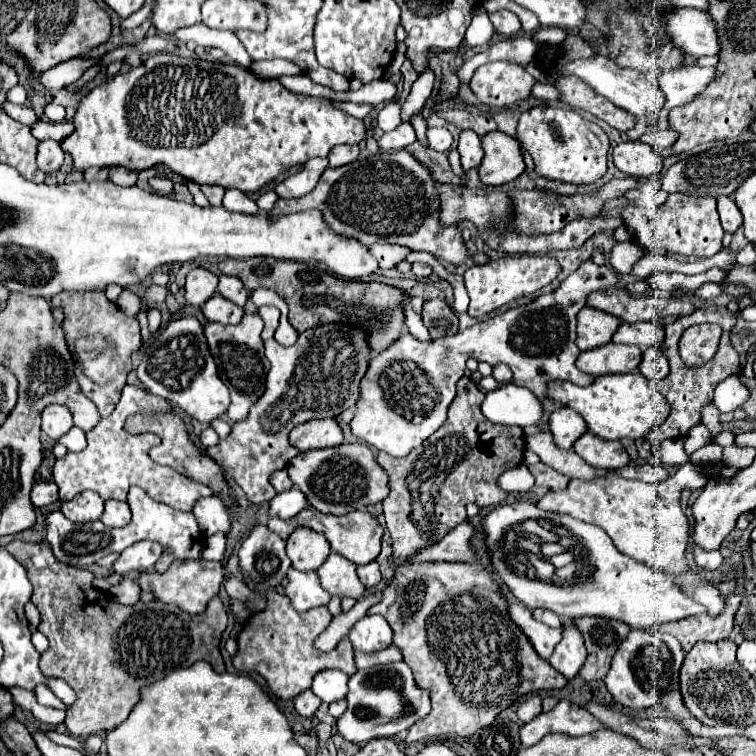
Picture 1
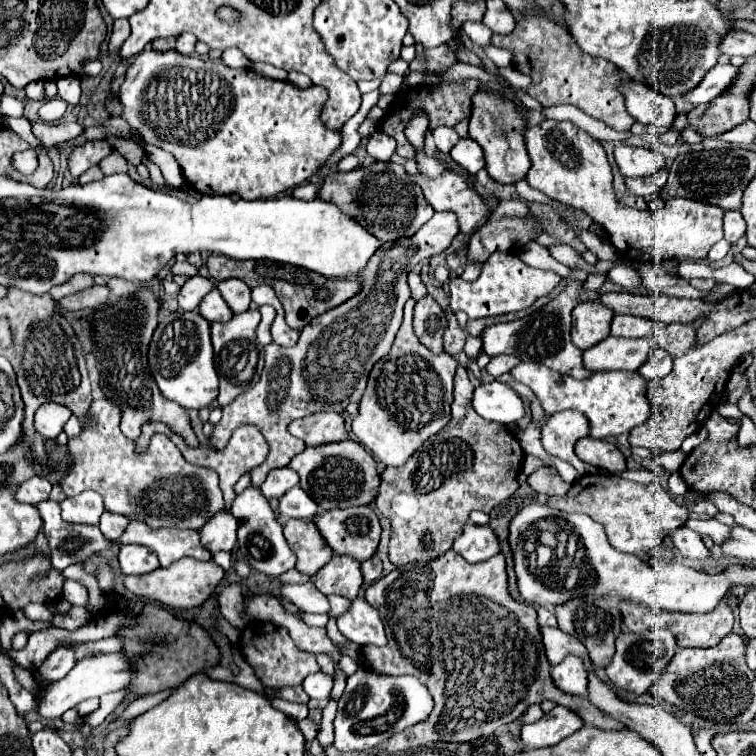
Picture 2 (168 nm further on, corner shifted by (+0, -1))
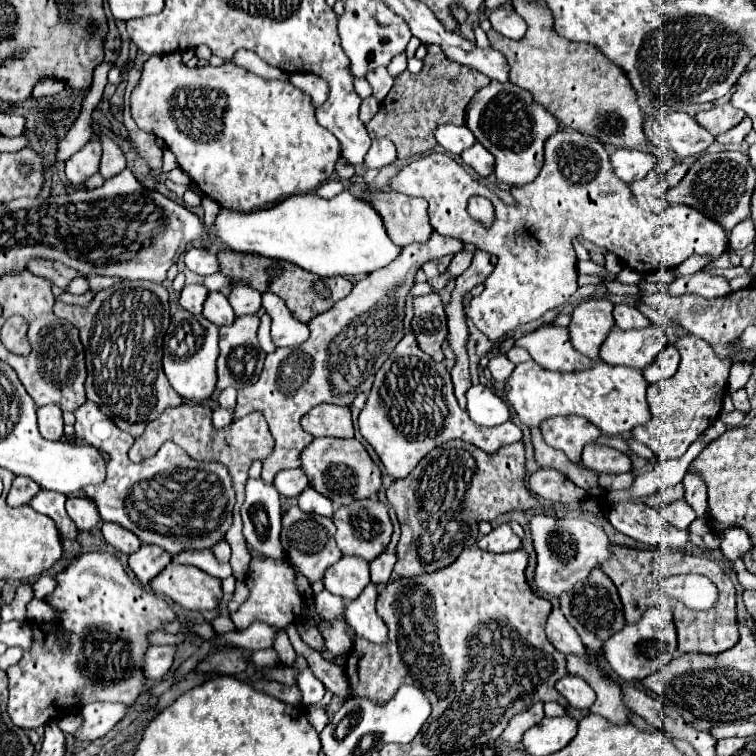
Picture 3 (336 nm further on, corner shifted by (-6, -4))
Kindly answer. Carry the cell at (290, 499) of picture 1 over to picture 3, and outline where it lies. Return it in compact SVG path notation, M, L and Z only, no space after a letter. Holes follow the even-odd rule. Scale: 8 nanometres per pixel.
M307 486L299 498L297 498L297 506L303 512L313 512L313 514L321 514L321 516L331 516L333 514L333 504L331 500L327 500L323 494L315 492L311 486Z

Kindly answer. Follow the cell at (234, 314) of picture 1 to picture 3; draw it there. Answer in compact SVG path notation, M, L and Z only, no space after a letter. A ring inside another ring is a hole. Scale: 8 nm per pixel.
M209 292L203 306L203 316L207 316L217 326L225 326L235 320L235 312L221 292Z

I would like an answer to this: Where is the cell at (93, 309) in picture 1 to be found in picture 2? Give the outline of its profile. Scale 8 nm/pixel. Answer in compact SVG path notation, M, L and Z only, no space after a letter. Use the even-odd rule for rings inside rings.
M79 273L79 275L73 275L69 281L65 281L65 283L57 285L57 287L53 287L49 293L51 293L53 299L61 299L61 297L65 297L65 295L83 291L83 289L87 289L87 287L91 287L91 285L93 285L93 277Z

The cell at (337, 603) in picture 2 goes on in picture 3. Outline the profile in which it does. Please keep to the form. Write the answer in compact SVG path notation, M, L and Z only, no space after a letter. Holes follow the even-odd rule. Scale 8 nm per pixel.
M343 616L331 620L331 622L321 622L319 632L325 638L325 652L327 654L343 654L349 652L353 646L353 634L347 632L347 624Z

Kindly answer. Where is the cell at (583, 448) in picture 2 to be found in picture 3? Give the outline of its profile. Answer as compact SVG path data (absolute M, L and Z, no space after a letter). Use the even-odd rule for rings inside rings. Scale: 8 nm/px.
M587 444L583 448L583 464L589 470L595 472L607 472L607 474L621 474L631 472L631 460L627 454L603 446L603 444Z

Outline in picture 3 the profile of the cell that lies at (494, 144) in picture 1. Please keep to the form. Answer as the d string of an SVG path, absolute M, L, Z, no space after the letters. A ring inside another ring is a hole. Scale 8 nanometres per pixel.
M491 82L481 88L469 102L465 114L465 126L473 132L479 144L483 144L495 156L495 176L509 186L525 186L533 182L543 166L543 142L559 130L559 122L543 106L535 104L527 90L505 82Z

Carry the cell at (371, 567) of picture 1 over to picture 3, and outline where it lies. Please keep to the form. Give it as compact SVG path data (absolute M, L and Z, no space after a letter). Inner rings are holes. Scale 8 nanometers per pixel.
M381 554L371 562L371 582L373 584L385 584L391 578L393 564L395 564L395 554Z

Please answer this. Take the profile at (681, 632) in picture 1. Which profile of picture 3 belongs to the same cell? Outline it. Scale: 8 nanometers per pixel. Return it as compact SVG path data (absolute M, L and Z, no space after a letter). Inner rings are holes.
M685 554L683 556L683 572L705 574L711 582L717 584L717 588L719 588L719 600L707 612L693 612L693 610L683 608L681 604L675 606L675 610L673 610L673 622L675 622L675 628L677 628L677 636L679 636L679 652L719 654L719 652L729 650L739 640L739 630L737 630L737 620L735 620L735 588L733 588L733 582L729 580L729 576L723 572L723 568L717 562L713 562L709 558L693 556L693 554Z

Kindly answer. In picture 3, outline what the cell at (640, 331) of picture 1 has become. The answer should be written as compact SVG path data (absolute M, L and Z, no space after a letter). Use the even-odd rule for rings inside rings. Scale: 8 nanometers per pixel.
M617 304L613 310L613 318L617 328L621 330L639 330L639 328L653 326L653 322L647 316L643 316L635 306L629 304Z

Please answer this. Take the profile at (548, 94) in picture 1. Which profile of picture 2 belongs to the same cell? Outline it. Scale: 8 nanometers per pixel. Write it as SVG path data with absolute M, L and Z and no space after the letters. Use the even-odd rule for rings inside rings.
M497 67L497 73L501 75L501 77L505 77L513 87L519 87L519 89L525 89L527 85L529 85L529 77L525 77L525 75L521 75L515 67Z

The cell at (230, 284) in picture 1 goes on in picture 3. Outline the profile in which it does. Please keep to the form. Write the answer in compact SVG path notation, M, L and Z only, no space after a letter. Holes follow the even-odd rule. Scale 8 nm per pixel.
M233 286L231 294L229 294L229 302L235 310L237 316L243 314L257 314L257 310L261 308L261 294L249 286Z

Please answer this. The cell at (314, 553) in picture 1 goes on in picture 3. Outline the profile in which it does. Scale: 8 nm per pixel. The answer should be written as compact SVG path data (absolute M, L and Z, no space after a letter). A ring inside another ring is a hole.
M291 506L283 514L283 530L281 530L281 544L287 552L287 560L291 566L295 566L297 572L301 572L309 582L321 580L325 570L333 566L343 554L335 544L335 526L331 518L319 516L319 514L305 514L297 506Z

